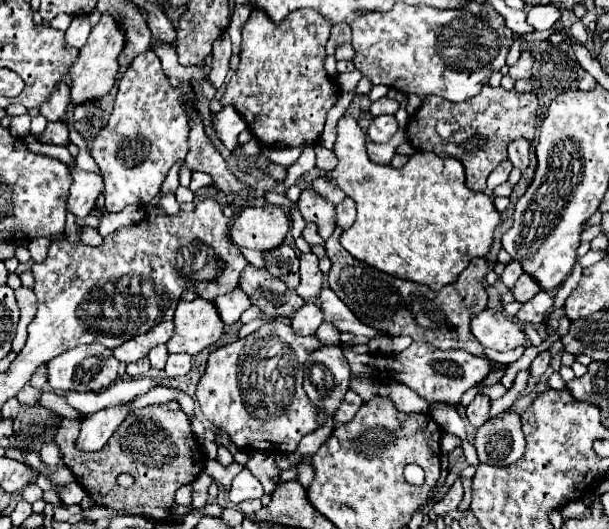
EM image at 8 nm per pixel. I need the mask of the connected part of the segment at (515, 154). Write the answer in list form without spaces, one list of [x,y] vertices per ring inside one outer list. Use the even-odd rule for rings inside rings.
[[[517,139],[515,143],[511,143],[511,147],[509,147],[509,161],[513,163],[515,169],[525,171],[529,167],[529,141]]]

